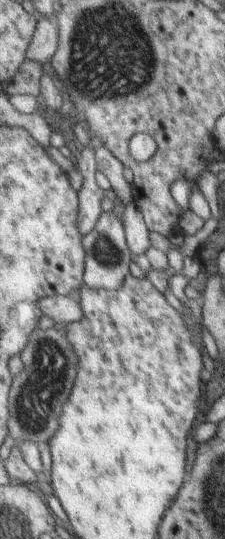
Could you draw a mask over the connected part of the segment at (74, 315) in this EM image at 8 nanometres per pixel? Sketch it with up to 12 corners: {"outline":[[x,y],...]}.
{"outline":[[77,294],[42,298],[38,306],[55,323],[83,319]]}

